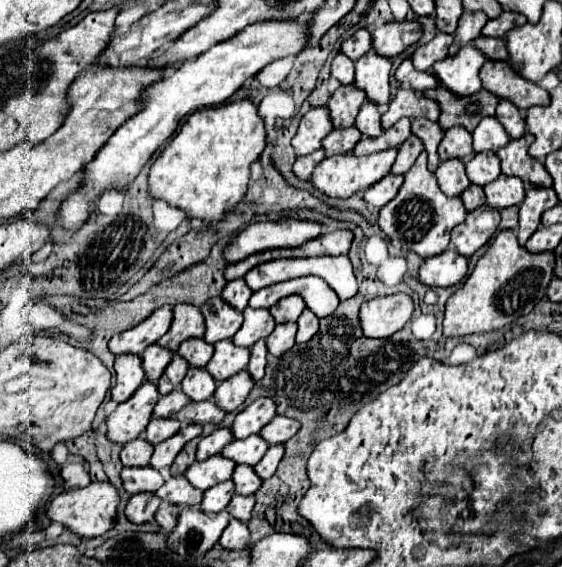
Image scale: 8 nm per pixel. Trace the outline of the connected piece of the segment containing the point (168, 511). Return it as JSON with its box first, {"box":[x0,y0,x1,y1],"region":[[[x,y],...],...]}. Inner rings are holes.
{"box":[155,502,179,532],"region":[[[161,502],[157,514],[155,514],[155,520],[159,524],[161,530],[165,532],[171,532],[175,528],[175,522],[177,522],[177,516],[179,516],[179,506],[169,506],[167,502]]]}

